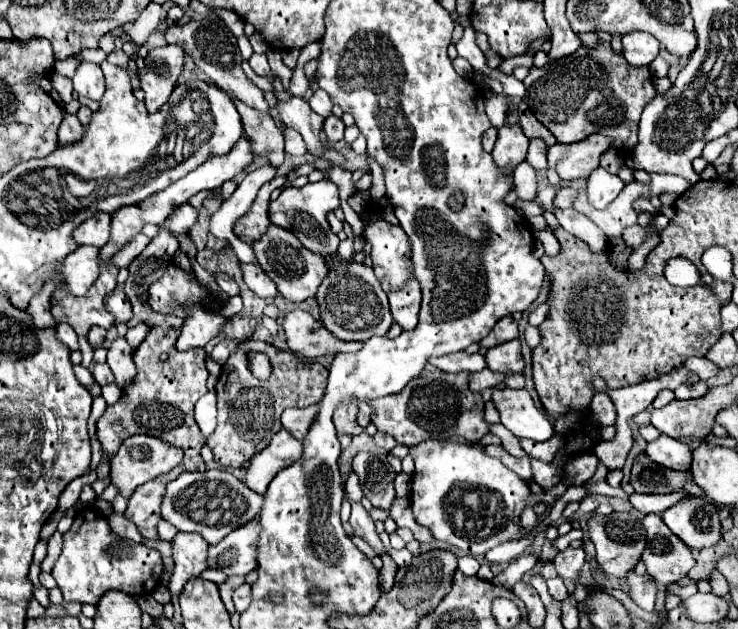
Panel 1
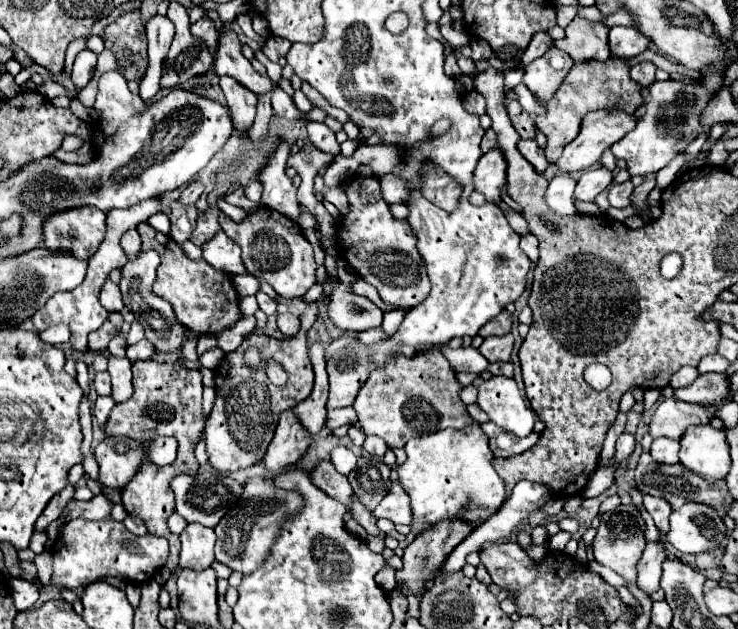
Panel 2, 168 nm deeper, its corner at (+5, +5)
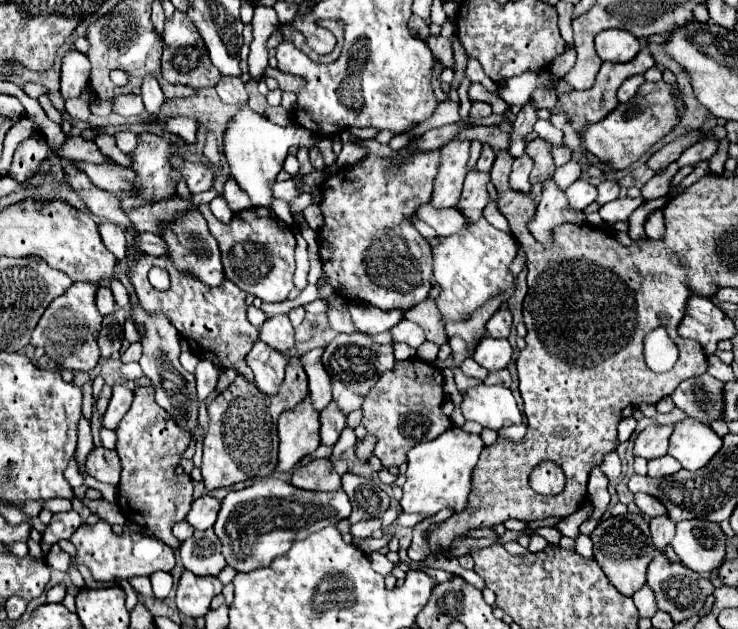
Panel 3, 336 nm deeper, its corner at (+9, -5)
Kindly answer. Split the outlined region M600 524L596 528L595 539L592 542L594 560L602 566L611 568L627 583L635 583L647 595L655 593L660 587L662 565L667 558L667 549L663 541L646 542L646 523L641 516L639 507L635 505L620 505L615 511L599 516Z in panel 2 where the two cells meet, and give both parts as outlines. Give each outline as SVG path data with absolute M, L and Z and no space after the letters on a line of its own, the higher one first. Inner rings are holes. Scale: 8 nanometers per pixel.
M620 505L615 511L599 516L600 524L596 528L595 539L592 542L594 560L602 566L611 568L627 583L637 581L637 565L646 546L646 523L641 516L639 507L635 505Z
M663 541L646 542L637 565L636 584L647 595L655 593L660 587L662 565L666 558L667 549Z

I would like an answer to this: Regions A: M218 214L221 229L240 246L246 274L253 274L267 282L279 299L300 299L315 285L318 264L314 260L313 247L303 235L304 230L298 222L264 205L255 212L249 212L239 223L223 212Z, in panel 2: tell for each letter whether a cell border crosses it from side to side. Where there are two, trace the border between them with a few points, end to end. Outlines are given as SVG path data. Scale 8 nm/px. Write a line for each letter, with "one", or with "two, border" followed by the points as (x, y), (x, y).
A: one

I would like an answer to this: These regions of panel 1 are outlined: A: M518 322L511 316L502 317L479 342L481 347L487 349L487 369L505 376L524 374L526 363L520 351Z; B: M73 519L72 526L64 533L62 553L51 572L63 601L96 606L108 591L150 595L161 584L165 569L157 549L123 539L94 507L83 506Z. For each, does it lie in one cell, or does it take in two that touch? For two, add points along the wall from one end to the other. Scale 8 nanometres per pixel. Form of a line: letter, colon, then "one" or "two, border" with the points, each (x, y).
A: two, border (517, 338), (512, 338), (487, 349)
B: one

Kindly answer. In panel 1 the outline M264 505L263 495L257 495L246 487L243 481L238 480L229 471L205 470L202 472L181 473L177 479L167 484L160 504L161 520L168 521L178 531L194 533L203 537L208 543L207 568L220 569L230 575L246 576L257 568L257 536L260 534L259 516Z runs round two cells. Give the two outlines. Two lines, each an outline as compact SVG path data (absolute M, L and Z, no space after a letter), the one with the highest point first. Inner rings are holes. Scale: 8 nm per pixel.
M216 469L205 470L204 473L181 473L177 479L167 484L167 491L161 499L159 510L161 520L168 521L180 532L200 535L209 546L212 546L220 543L232 531L239 530L240 527L245 527L250 522L255 522L260 516L263 505L263 495L257 495L256 492L248 489L243 481L238 480L229 471Z
M257 519L239 530L232 531L220 543L209 546L207 568L220 569L227 577L246 576L256 569L257 536L260 528Z

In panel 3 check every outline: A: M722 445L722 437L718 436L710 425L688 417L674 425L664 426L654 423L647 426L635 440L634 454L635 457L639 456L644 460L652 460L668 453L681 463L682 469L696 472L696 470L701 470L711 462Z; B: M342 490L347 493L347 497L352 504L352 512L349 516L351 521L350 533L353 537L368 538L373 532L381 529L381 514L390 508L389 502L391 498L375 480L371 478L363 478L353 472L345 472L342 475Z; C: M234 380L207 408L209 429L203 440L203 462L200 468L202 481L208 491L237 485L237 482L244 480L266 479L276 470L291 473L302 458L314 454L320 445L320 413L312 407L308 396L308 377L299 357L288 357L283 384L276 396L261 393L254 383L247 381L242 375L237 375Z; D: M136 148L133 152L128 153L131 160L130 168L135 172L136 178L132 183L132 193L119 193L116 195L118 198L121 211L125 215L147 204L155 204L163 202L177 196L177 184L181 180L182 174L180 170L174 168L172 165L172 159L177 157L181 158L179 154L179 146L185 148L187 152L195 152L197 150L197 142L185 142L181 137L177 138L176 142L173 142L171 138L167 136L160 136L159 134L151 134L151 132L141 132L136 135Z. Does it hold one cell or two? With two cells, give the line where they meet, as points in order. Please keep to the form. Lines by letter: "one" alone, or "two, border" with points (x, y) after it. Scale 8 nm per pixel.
A: two, border (674, 425), (668, 440), (668, 452)
B: two, border (379, 518), (357, 521), (352, 525)
C: two, border (307, 396), (294, 407), (285, 410), (277, 419), (278, 441), (275, 470)
D: one

